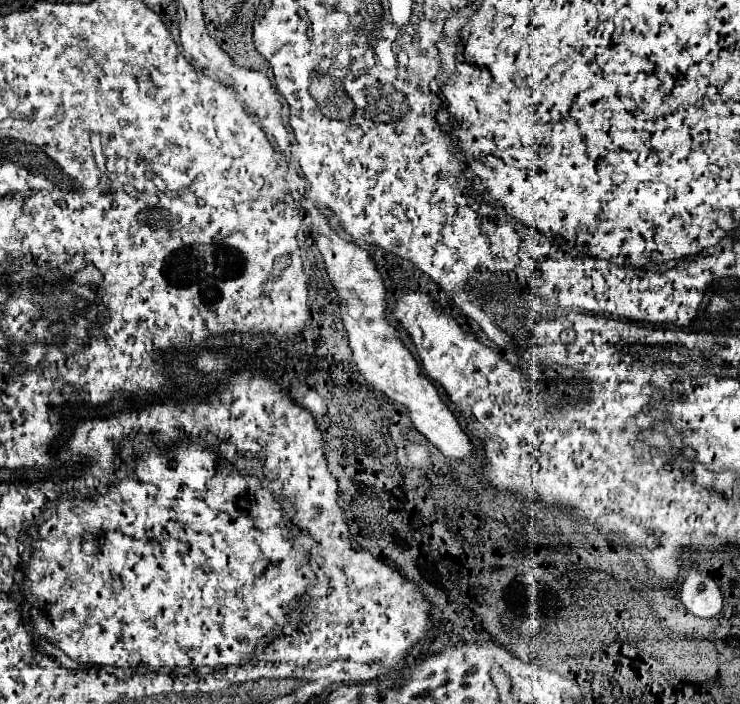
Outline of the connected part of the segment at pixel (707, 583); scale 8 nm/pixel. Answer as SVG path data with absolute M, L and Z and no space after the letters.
M697 568L689 570L689 574L681 586L681 600L683 600L685 608L689 612L693 612L695 616L711 618L721 610L723 598L721 598L719 586L711 578L711 574L709 572L703 572L703 574L705 574L705 578L701 576L701 570L697 570Z

